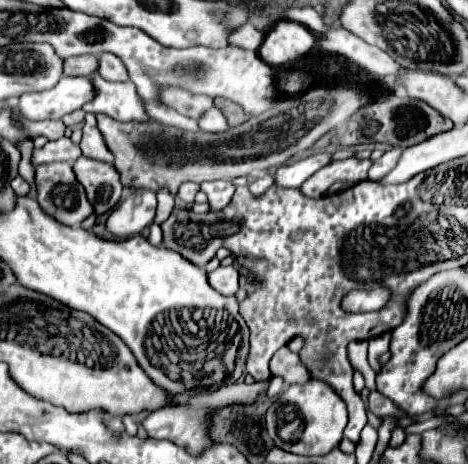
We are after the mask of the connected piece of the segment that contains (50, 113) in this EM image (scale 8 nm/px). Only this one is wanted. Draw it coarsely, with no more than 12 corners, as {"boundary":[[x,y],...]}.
{"boundary":[[88,76],[20,96],[26,120],[58,120],[94,98]]}

